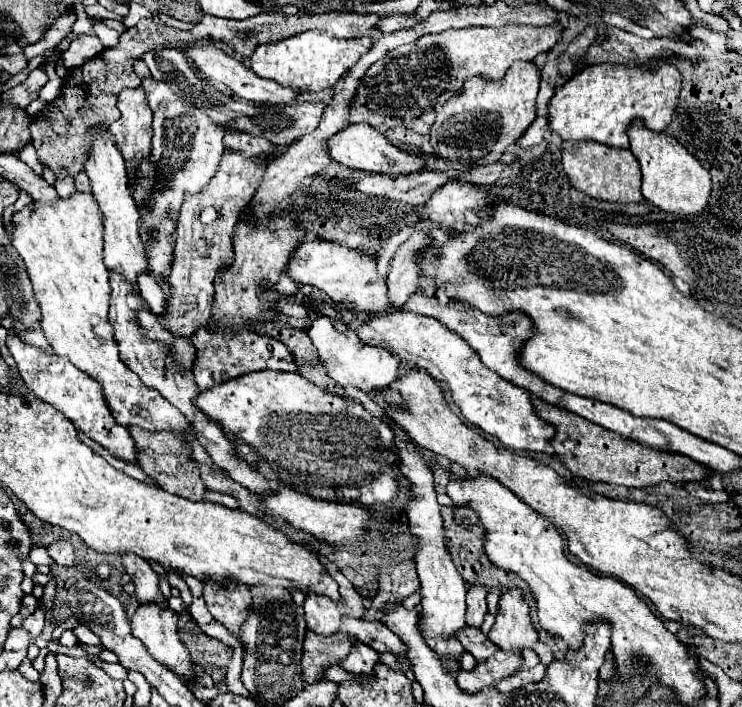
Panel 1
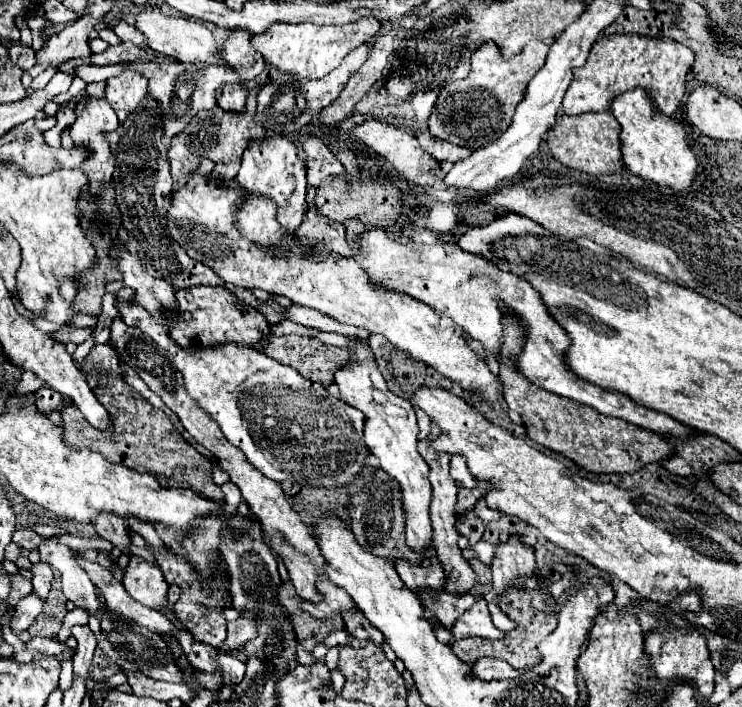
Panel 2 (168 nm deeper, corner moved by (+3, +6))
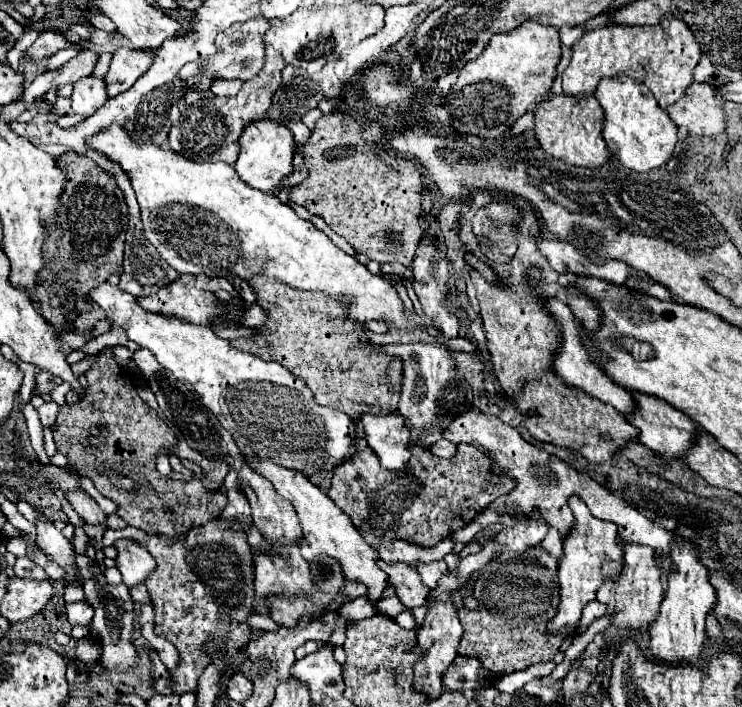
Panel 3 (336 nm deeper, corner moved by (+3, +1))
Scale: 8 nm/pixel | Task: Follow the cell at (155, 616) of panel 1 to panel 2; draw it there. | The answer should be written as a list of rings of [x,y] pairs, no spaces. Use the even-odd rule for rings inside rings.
[[[136,555],[130,557],[122,585],[134,601],[150,609],[162,611],[164,607],[170,605],[168,603],[168,583],[162,571]]]

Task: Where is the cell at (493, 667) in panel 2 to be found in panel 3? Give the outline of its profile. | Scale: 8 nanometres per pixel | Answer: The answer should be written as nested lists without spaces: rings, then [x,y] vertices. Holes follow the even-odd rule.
[[[456,656],[454,662],[442,672],[442,682],[448,690],[480,690],[492,686],[480,680],[480,662],[468,656]]]

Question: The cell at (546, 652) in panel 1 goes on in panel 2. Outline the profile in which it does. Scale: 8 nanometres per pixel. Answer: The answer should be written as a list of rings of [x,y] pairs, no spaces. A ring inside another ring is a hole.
[[[496,601],[487,603],[494,625],[502,631],[510,631],[516,628],[514,621],[503,613]]]

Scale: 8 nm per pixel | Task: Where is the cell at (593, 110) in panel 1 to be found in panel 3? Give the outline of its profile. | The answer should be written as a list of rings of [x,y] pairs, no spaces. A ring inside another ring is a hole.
[[[672,12],[664,14],[656,26],[604,26],[586,32],[582,40],[572,46],[570,64],[562,72],[562,88],[572,96],[594,94],[600,78],[624,72],[644,82],[652,90],[658,104],[666,108],[692,84],[692,70],[700,62],[700,56],[700,46],[690,28],[684,24],[684,20],[680,20],[678,14]]]

